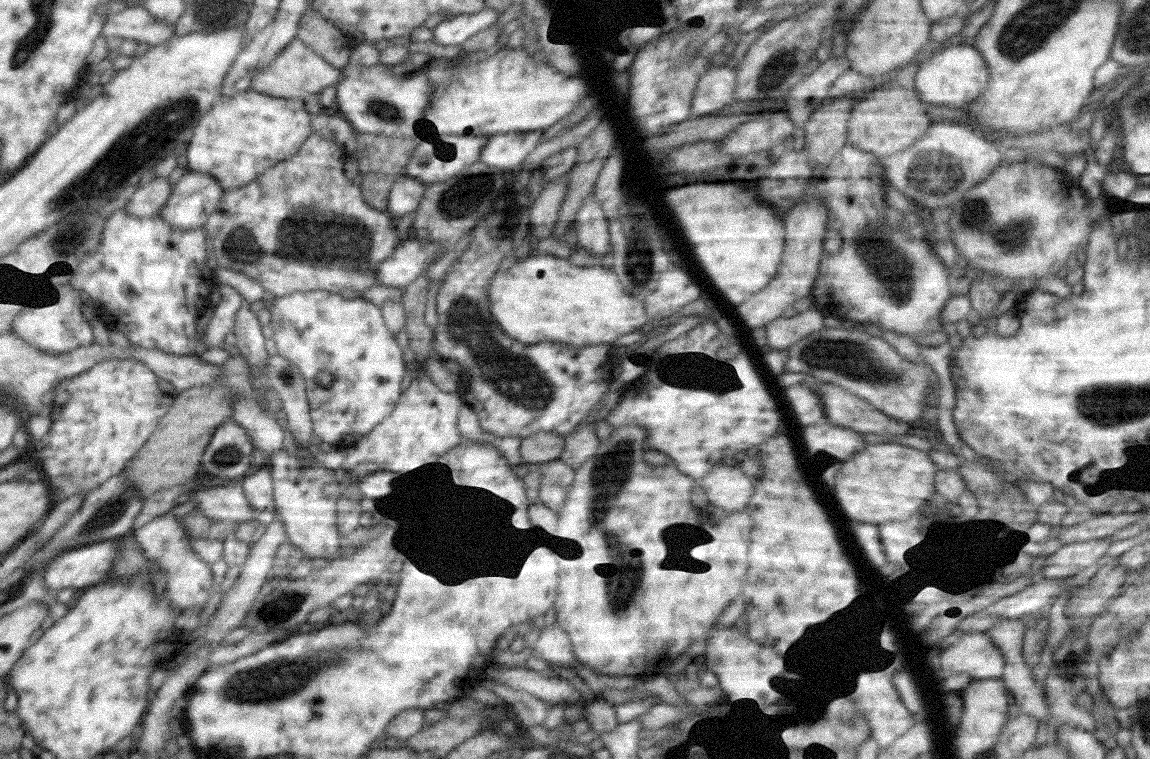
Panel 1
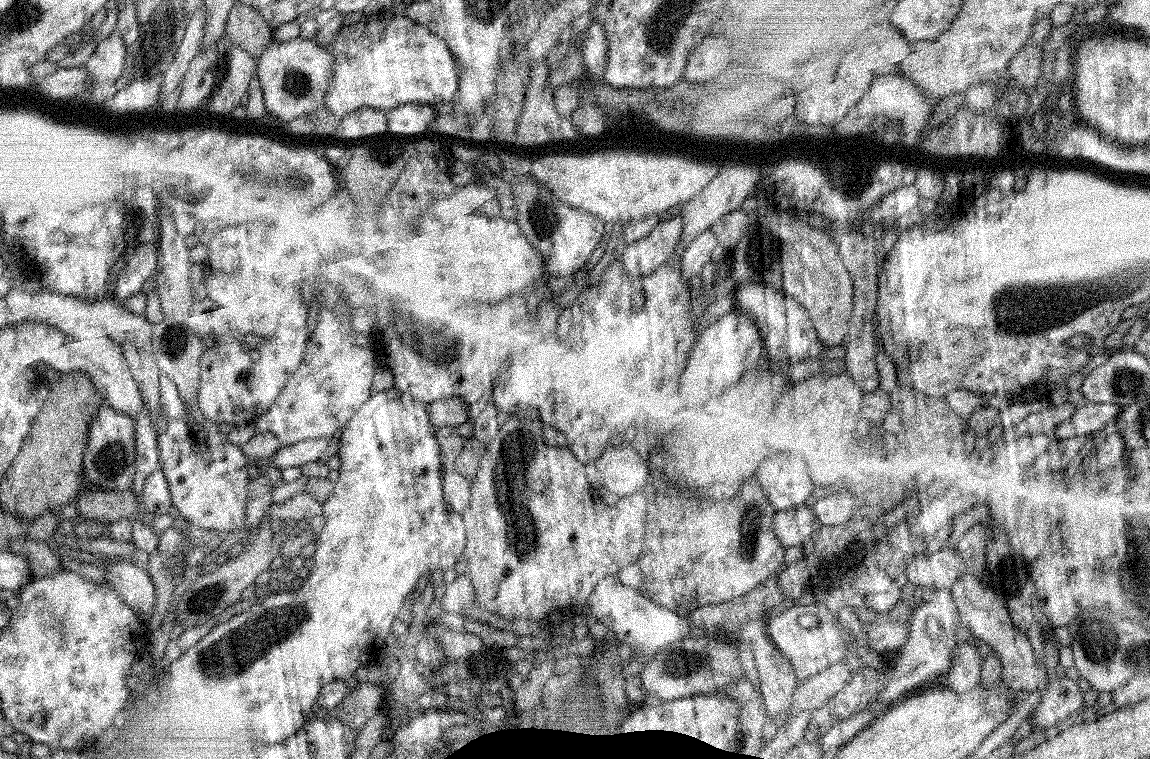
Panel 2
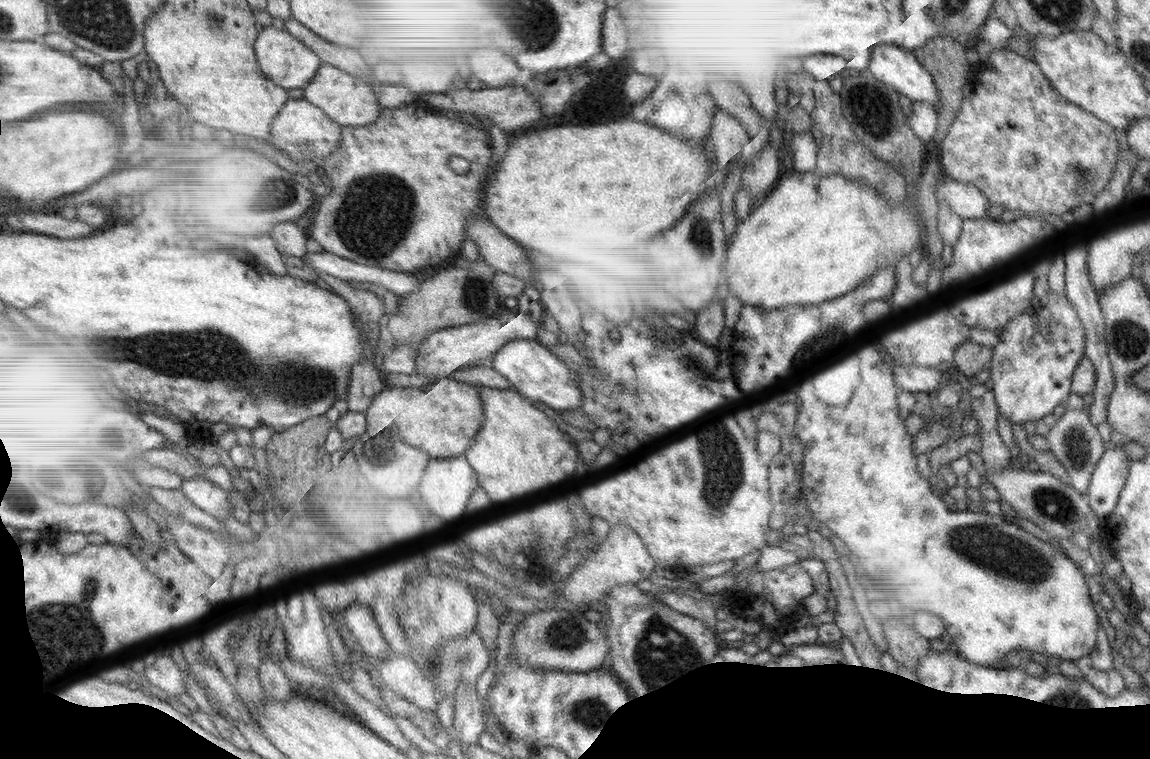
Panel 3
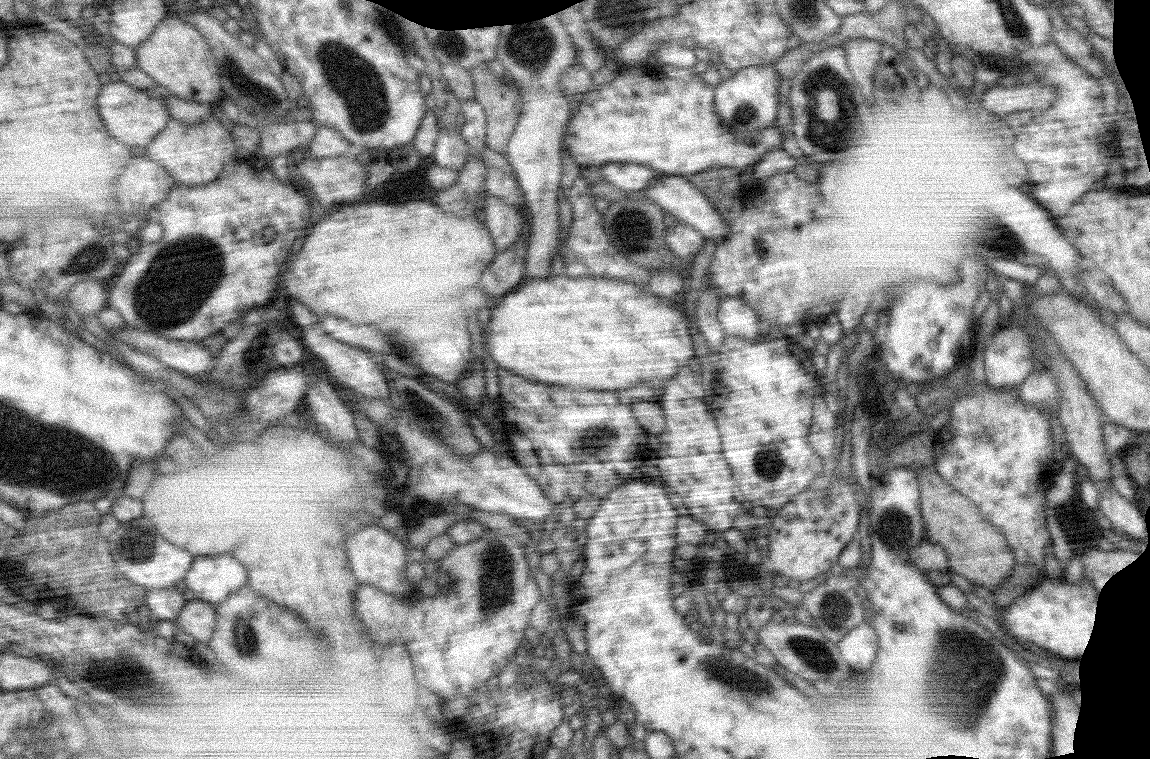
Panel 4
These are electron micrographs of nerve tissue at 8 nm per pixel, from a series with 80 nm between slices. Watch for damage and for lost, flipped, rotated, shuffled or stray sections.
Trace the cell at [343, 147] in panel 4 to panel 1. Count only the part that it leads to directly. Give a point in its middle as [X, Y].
[715, 89]

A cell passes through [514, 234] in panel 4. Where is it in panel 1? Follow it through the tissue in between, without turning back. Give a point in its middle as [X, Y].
[594, 234]

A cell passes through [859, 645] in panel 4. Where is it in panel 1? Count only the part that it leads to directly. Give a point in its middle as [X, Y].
[164, 539]

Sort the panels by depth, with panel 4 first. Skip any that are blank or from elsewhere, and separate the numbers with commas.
4, 3, 2, 1

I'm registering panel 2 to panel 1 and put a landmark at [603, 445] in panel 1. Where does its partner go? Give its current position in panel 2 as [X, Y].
[511, 415]

